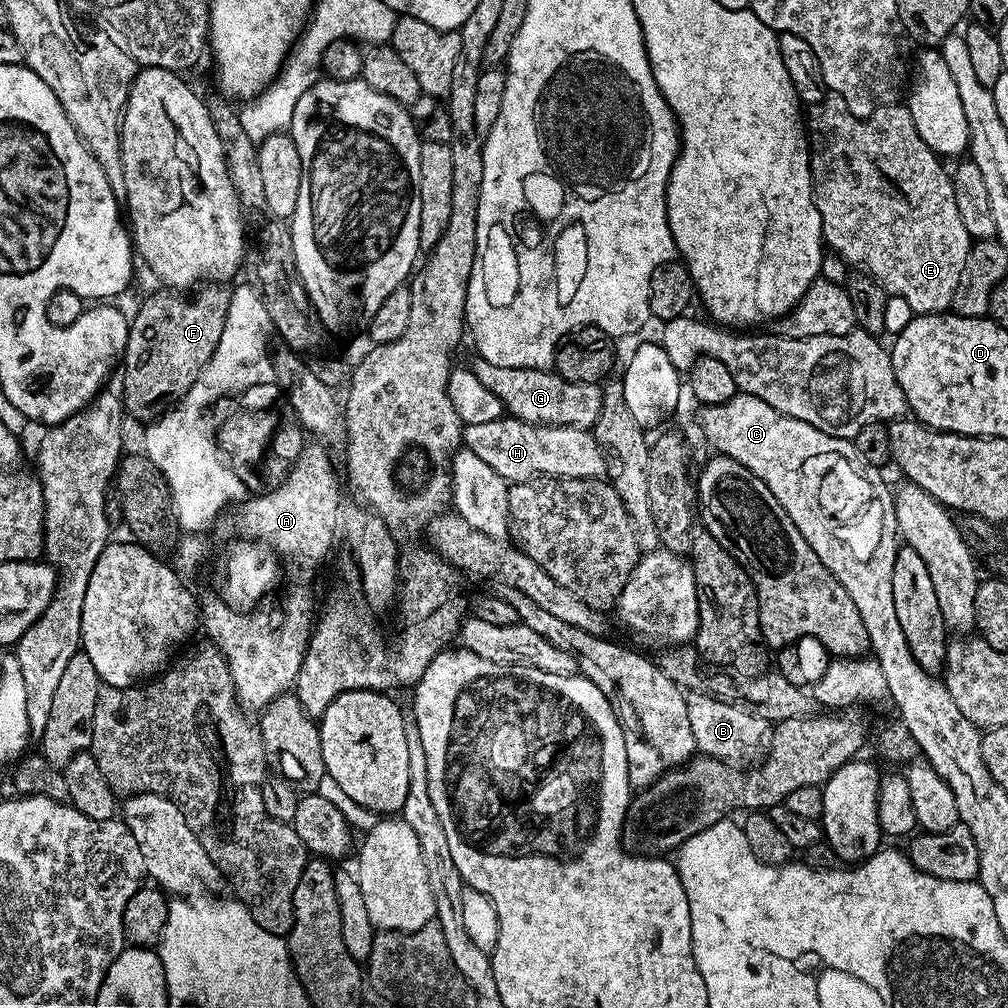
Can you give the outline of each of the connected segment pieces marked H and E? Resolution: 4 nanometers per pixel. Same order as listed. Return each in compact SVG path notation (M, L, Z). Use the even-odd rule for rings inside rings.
M505 414L494 422L463 425L462 444L474 450L486 466L494 466L494 471L509 485L537 478L595 480L610 472L610 456L604 445L589 429L574 425L534 425Z
M828 92L822 98L822 102L811 105L806 112L806 131L808 133L808 146L810 149L810 167L812 170L812 197L818 206L818 214L822 214L822 226L824 227L825 245L835 255L840 256L853 269L867 274L878 281L889 296L906 298L907 305L915 314L944 314L953 307L954 301L962 287L964 271L968 256L972 253L974 243L969 236L966 226L962 223L962 217L958 215L958 202L954 202L954 186L949 169L944 169L941 157L922 142L918 130L911 118L911 110L907 103L897 102L887 104L867 119L850 114L850 106L846 106L846 98L842 98L837 92Z

